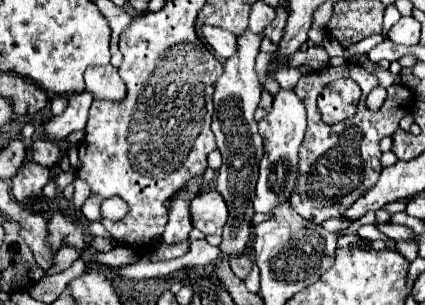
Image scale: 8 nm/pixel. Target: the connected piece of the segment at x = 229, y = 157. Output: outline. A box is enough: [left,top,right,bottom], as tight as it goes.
[212,29,264,257]

